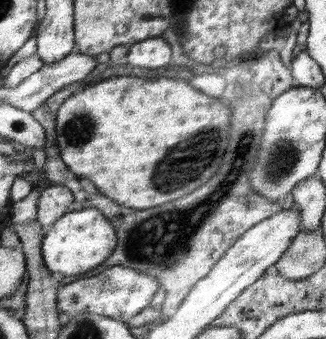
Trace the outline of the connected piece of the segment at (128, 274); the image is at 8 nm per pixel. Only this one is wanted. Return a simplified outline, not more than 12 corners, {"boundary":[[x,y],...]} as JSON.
{"boundary":[[130,267],[104,268],[60,290],[62,316],[126,321],[158,291]]}

